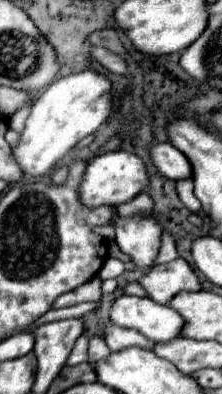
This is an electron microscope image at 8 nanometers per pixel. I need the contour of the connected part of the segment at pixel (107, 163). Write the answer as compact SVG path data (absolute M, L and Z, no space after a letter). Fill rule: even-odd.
M119 150L119 152L107 152L101 156L95 156L89 160L83 182L81 182L81 200L85 206L119 206L123 202L133 200L137 194L141 194L149 186L149 174L145 168L145 162L131 152Z

